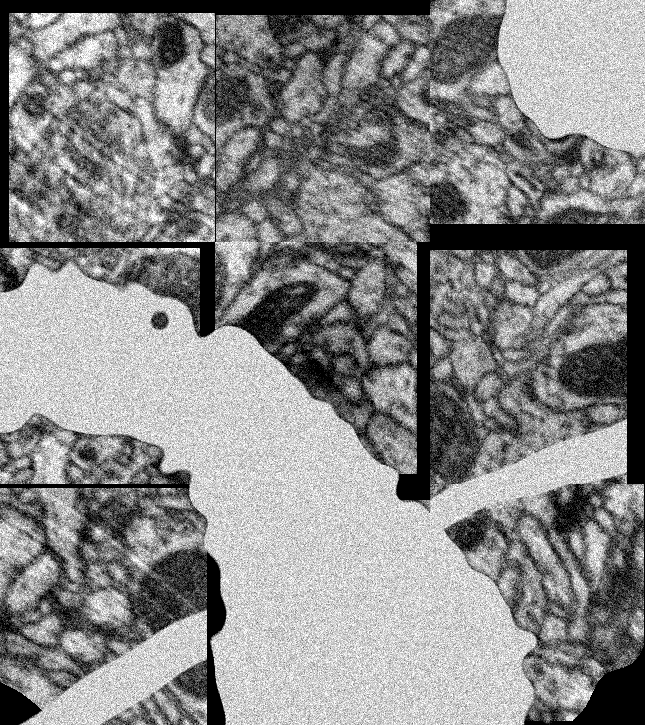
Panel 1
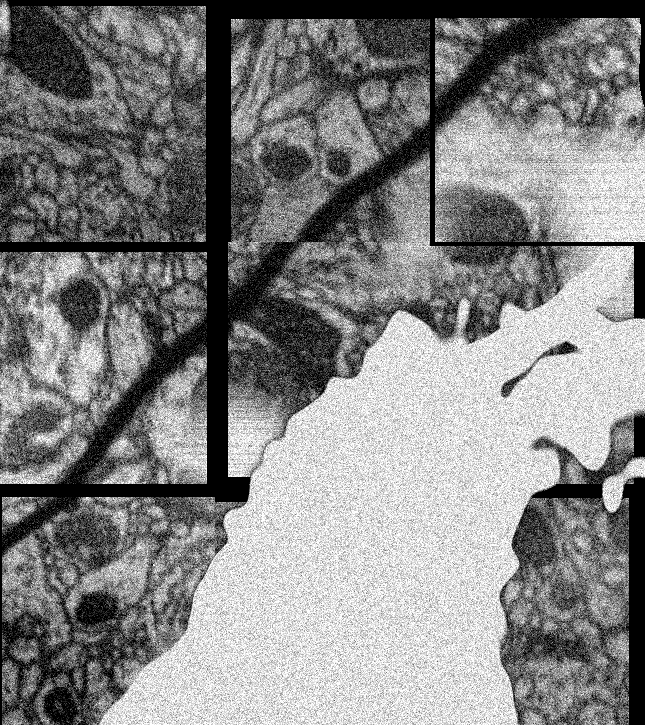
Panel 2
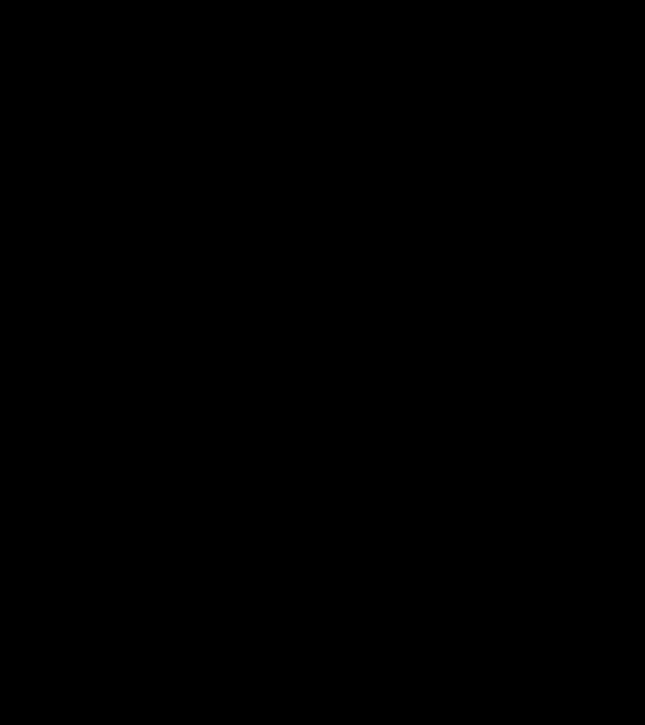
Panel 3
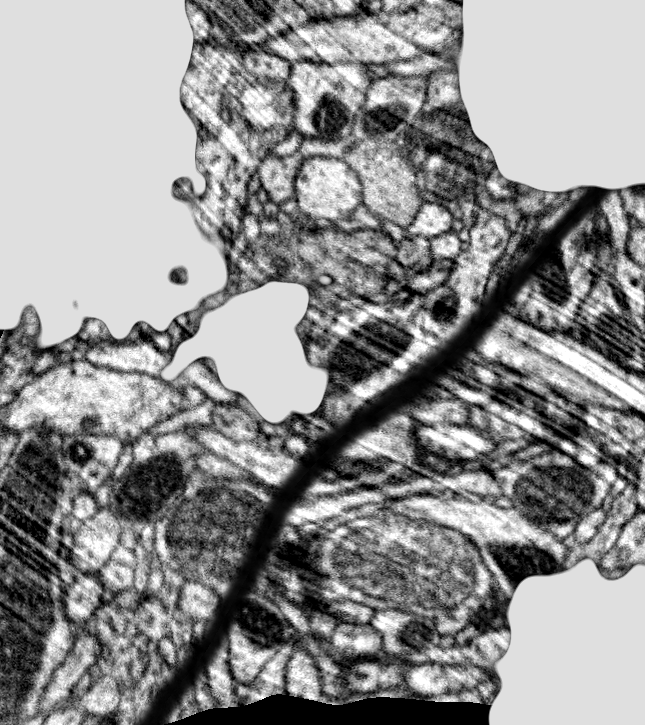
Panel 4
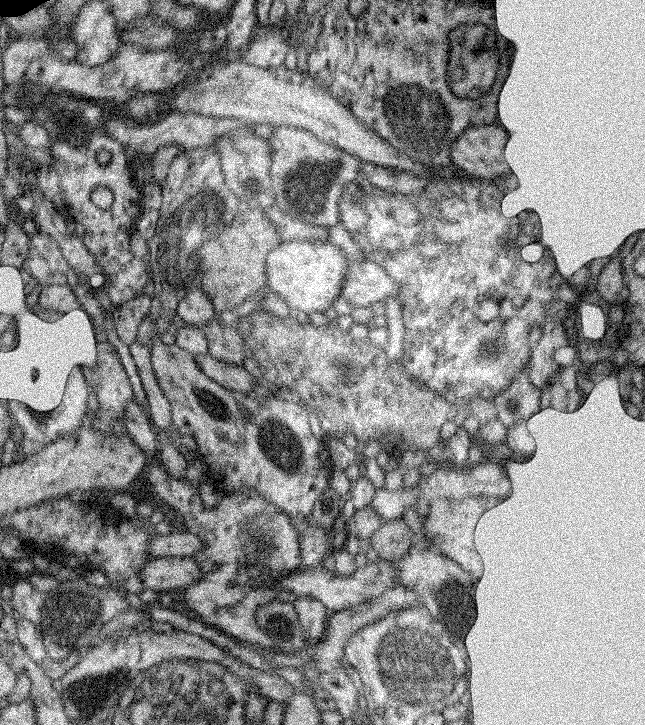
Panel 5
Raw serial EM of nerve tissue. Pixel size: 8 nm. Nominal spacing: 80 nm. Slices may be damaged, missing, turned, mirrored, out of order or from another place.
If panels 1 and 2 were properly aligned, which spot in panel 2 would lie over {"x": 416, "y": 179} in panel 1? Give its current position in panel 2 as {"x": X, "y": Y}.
{"x": 52, "y": 364}

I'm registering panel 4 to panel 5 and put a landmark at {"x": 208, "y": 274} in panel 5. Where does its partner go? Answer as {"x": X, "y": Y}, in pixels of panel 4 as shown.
{"x": 416, "y": 195}

